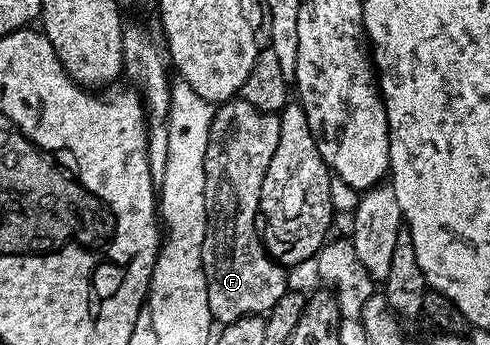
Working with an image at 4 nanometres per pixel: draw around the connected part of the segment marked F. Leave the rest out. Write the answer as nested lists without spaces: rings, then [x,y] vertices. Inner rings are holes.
[[[242,97],[228,99],[215,107],[213,125],[209,129],[209,145],[205,151],[205,201],[207,202],[207,232],[203,246],[203,268],[209,293],[209,309],[216,324],[226,325],[246,315],[263,315],[271,311],[277,301],[289,290],[287,275],[274,258],[267,256],[255,219],[260,218],[259,198],[269,161],[277,150],[277,137],[281,137],[278,114],[258,111]]]

